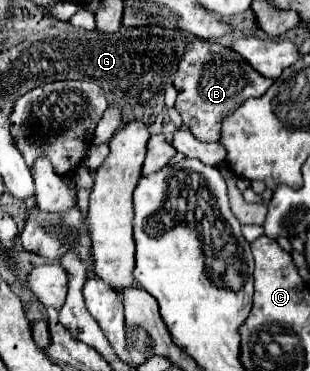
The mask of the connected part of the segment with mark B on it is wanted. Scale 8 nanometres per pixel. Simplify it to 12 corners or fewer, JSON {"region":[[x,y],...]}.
{"region":[[194,40],[176,70],[176,110],[196,140],[274,80],[230,48]]}

